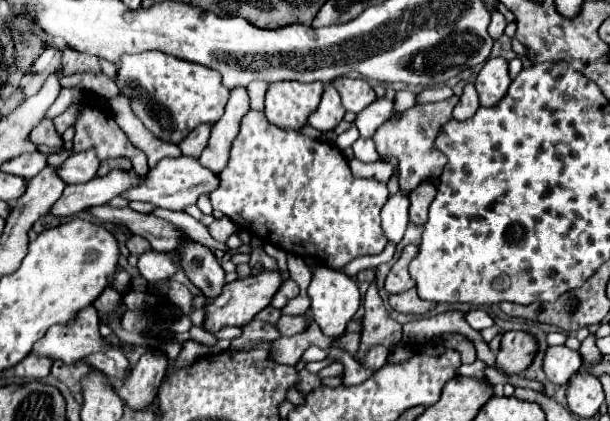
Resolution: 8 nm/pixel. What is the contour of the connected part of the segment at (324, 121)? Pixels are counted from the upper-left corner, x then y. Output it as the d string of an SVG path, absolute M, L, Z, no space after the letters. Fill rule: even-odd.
M327 87L319 107L309 115L307 125L311 125L317 131L333 131L337 127L337 123L343 119L345 109L341 105L341 97L337 93L335 87Z

